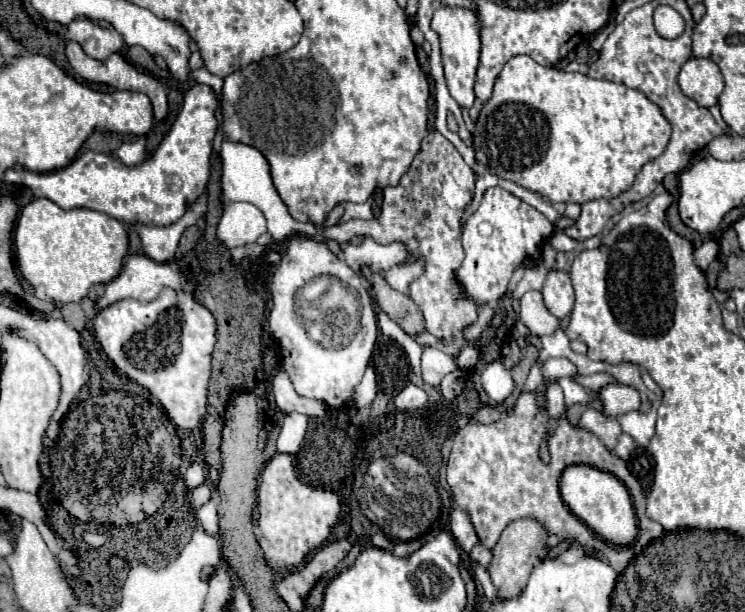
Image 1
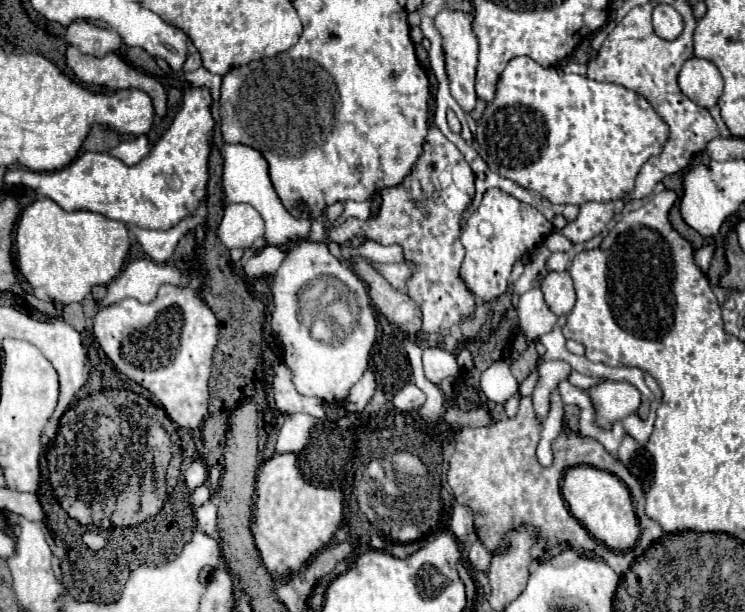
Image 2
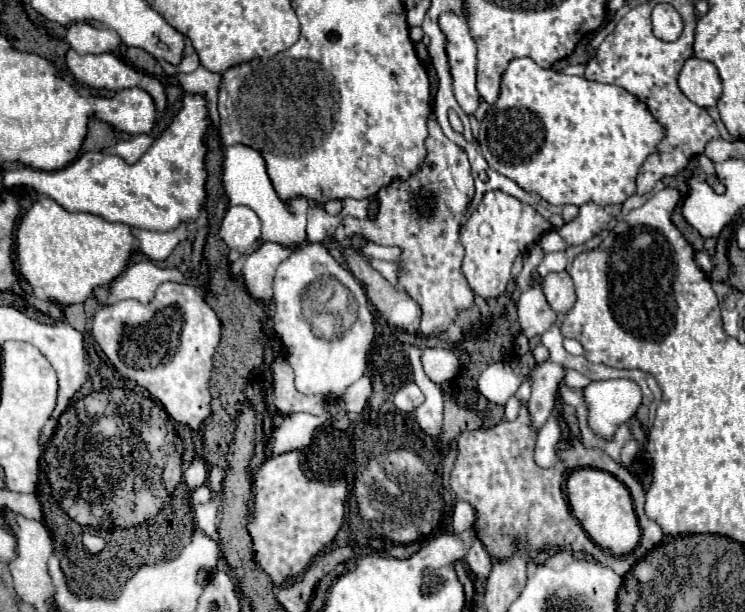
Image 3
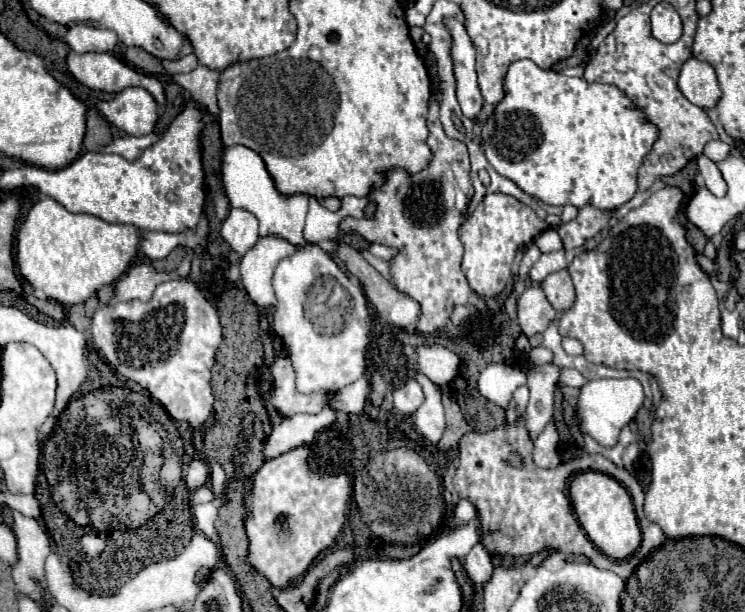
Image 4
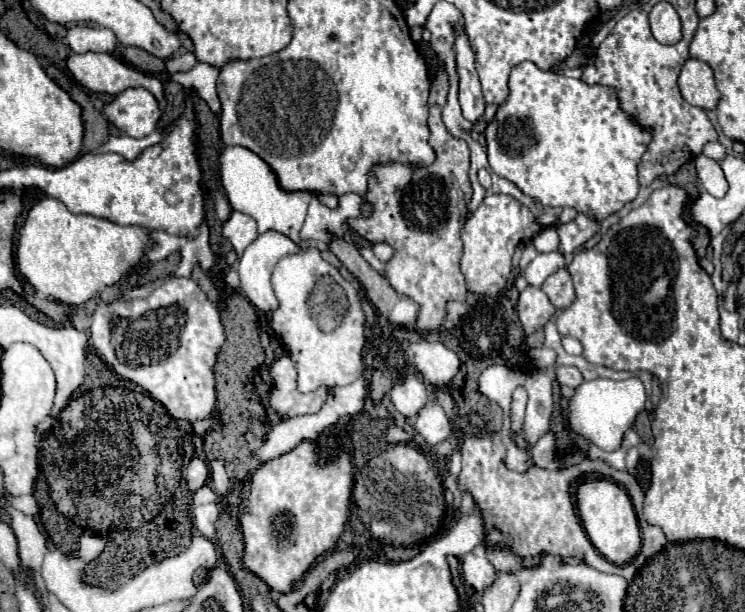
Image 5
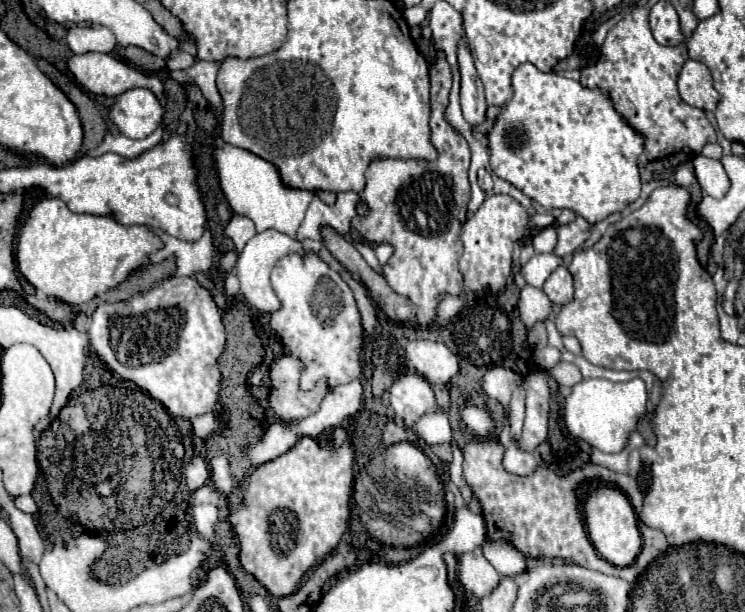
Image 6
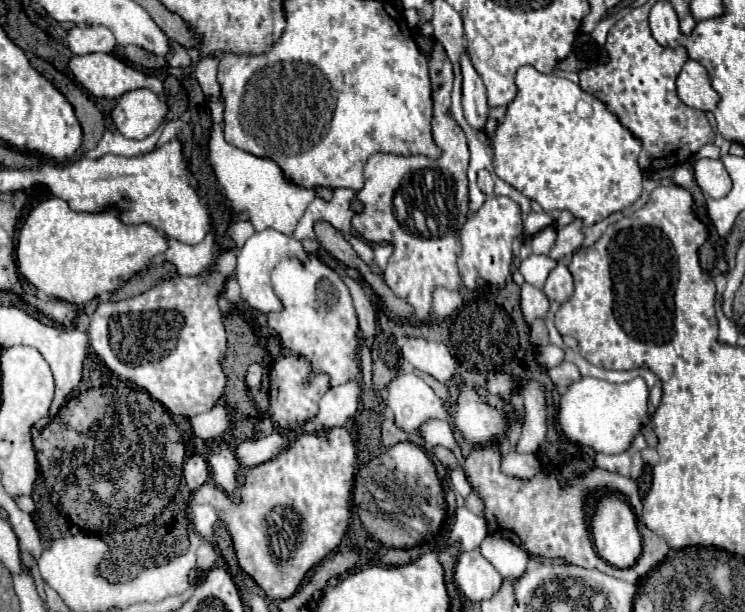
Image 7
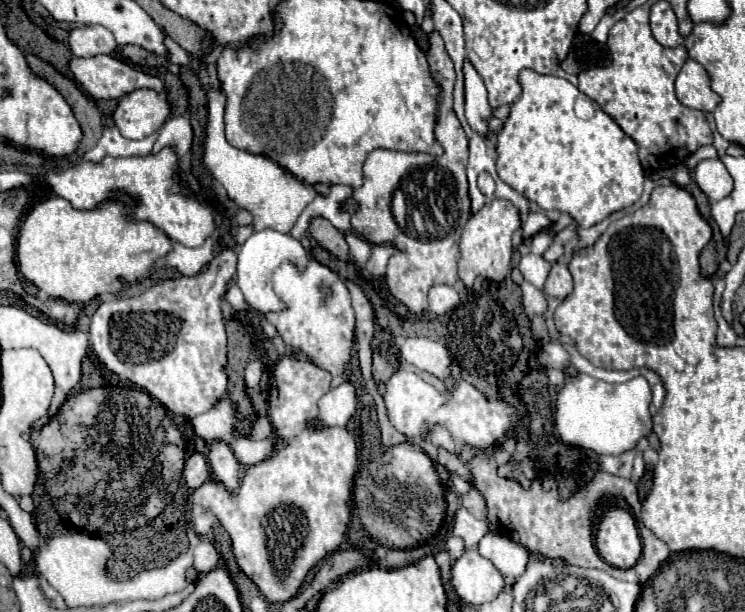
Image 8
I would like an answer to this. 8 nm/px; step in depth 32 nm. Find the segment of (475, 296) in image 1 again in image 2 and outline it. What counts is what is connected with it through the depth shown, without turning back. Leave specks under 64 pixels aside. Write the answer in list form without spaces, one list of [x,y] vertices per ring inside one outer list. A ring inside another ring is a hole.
[[[492,188],[484,194],[482,204],[462,228],[460,240],[466,248],[466,256],[460,268],[460,276],[474,296],[482,298],[484,302],[492,302],[506,292],[514,262],[532,252],[534,246],[542,242],[550,232],[552,222],[548,222],[536,208],[516,200],[498,188]]]

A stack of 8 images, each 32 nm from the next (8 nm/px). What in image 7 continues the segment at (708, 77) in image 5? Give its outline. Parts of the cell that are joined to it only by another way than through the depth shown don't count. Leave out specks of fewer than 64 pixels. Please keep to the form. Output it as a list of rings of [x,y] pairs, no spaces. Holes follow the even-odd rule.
[[[686,60],[678,78],[676,78],[678,98],[696,110],[712,112],[720,100],[718,92],[710,84],[710,76],[706,68],[696,60]]]

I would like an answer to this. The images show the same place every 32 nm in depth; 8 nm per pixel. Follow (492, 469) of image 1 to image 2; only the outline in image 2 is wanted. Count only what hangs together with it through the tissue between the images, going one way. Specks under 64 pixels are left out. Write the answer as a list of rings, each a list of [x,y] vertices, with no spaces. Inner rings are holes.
[[[520,398],[520,408],[516,418],[512,420],[500,420],[496,424],[484,426],[484,428],[462,428],[454,436],[456,452],[450,462],[448,470],[448,484],[454,492],[456,502],[470,506],[474,514],[474,528],[478,540],[488,548],[490,554],[498,554],[498,550],[504,546],[504,532],[516,530],[522,524],[528,524],[534,528],[534,536],[538,544],[546,544],[548,540],[556,540],[558,544],[568,544],[572,550],[588,550],[596,554],[602,562],[606,562],[616,574],[626,574],[626,570],[632,566],[636,558],[640,558],[650,544],[658,542],[662,538],[662,528],[654,520],[650,520],[644,514],[644,490],[638,484],[638,480],[626,470],[626,466],[608,456],[604,452],[604,446],[598,442],[584,438],[580,434],[574,434],[568,428],[562,428],[558,440],[554,442],[554,464],[550,468],[544,468],[536,462],[536,444],[540,440],[542,424],[536,420],[530,398]],[[572,466],[594,466],[600,470],[612,472],[618,480],[622,480],[632,498],[634,508],[640,522],[640,540],[638,546],[628,552],[612,552],[610,548],[596,542],[586,528],[568,514],[566,500],[560,492],[560,482],[564,478],[564,470]]]

